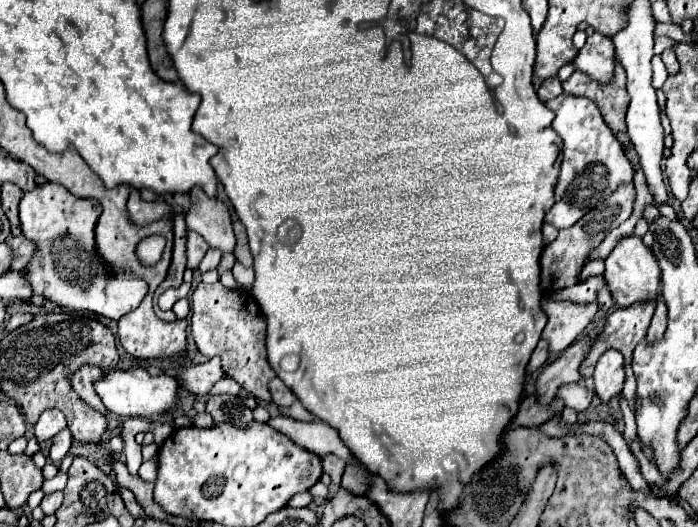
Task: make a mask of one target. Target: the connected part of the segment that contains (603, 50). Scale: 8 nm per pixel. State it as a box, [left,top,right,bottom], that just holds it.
[572,32,616,84]

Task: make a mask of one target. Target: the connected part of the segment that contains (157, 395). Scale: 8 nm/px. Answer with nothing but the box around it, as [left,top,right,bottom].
[96,368,182,418]

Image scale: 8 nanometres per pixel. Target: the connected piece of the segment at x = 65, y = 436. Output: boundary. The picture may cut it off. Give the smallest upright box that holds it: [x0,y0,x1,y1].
[50,428,72,464]

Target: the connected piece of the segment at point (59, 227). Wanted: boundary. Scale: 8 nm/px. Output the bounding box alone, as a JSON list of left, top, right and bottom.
[20,182,148,320]

